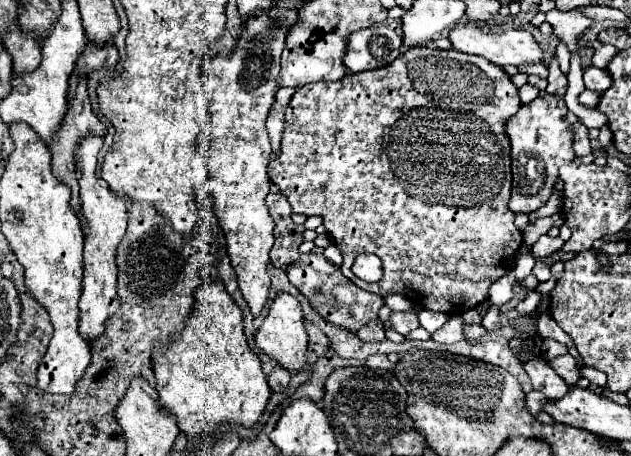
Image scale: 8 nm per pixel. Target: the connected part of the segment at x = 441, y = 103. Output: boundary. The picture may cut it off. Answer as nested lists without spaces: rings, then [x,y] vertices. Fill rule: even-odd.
[[[426,45],[426,49],[408,49],[406,53],[402,53],[402,57],[398,57],[398,61],[392,61],[386,67],[362,73],[350,73],[342,81],[334,83],[304,85],[302,89],[296,89],[286,107],[286,123],[280,155],[270,161],[268,175],[270,181],[280,187],[280,193],[288,197],[294,213],[302,213],[306,217],[318,215],[324,219],[328,237],[332,237],[334,245],[340,249],[344,257],[340,271],[354,285],[382,297],[400,293],[412,301],[420,299],[420,303],[414,305],[422,309],[440,311],[446,315],[462,315],[466,309],[476,307],[478,303],[488,299],[488,287],[498,277],[504,277],[512,269],[516,253],[522,245],[522,233],[516,229],[514,213],[508,209],[510,185],[512,185],[512,161],[510,161],[510,139],[506,135],[506,123],[512,115],[518,113],[520,107],[522,103],[518,99],[518,89],[510,81],[510,75],[502,67],[490,63],[486,57],[458,53],[456,49],[442,51],[430,45]],[[360,253],[376,253],[382,259],[384,277],[380,281],[366,283],[352,273],[350,267],[356,255]]]

